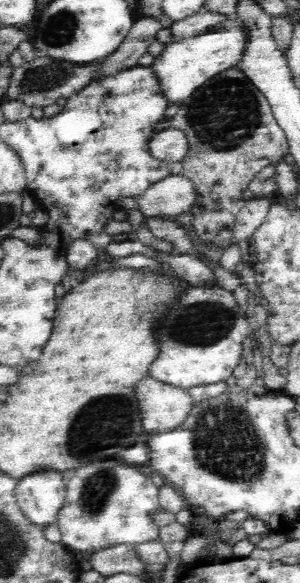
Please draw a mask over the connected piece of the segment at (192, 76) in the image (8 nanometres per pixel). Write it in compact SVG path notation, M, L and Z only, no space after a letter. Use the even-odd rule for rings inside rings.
M232 17L228 24L224 24L224 28L202 36L180 38L167 44L166 48L154 57L149 68L168 106L182 104L198 87L205 84L206 80L210 80L231 65L239 64L244 52L244 42L246 38L241 26Z

